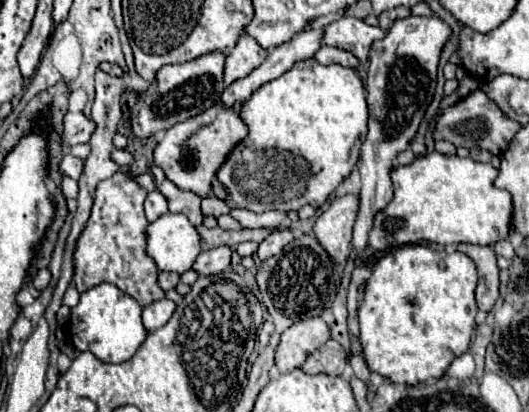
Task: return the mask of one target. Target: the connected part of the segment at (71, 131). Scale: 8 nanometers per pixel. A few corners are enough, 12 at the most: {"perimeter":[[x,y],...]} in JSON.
{"perimeter":[[84,113],[62,119],[62,147],[88,143],[94,123]]}

